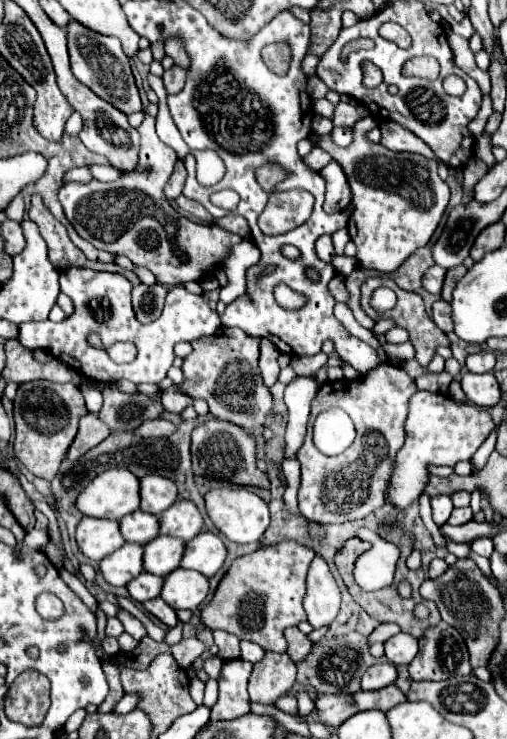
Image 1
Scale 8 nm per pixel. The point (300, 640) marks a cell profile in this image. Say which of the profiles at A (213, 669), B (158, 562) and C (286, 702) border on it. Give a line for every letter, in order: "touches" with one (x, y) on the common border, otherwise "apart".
A: apart
B: apart
C: apart

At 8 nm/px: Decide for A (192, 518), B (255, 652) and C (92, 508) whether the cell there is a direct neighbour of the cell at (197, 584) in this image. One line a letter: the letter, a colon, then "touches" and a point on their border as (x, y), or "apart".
A: apart
B: apart
C: apart

